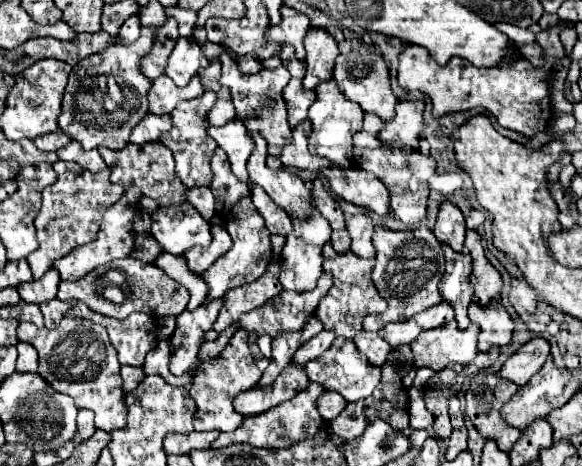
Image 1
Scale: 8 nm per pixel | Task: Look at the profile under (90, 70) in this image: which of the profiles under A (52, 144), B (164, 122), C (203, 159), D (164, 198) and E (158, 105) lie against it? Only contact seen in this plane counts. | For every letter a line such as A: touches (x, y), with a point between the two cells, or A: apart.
A: touches (65, 133)
B: touches (135, 125)
C: apart
D: touches (113, 149)
E: touches (147, 96)

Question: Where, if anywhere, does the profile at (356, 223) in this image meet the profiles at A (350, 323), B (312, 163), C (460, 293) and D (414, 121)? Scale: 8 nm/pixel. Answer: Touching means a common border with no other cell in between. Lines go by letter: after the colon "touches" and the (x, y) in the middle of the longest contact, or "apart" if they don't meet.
A: touches (360, 257)
B: apart
C: apart
D: apart

